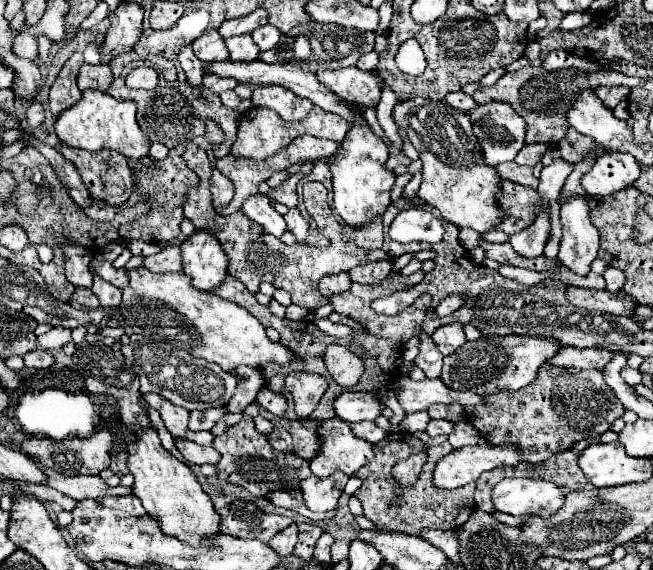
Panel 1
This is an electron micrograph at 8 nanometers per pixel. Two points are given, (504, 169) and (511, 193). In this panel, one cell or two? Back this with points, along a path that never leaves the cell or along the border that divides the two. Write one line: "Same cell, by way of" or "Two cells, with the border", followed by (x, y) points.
Two cells, with the border (501, 179), (509, 180), (510, 182), (515, 182), (521, 184), (522, 186), (530, 187), (534, 190), (537, 190)

